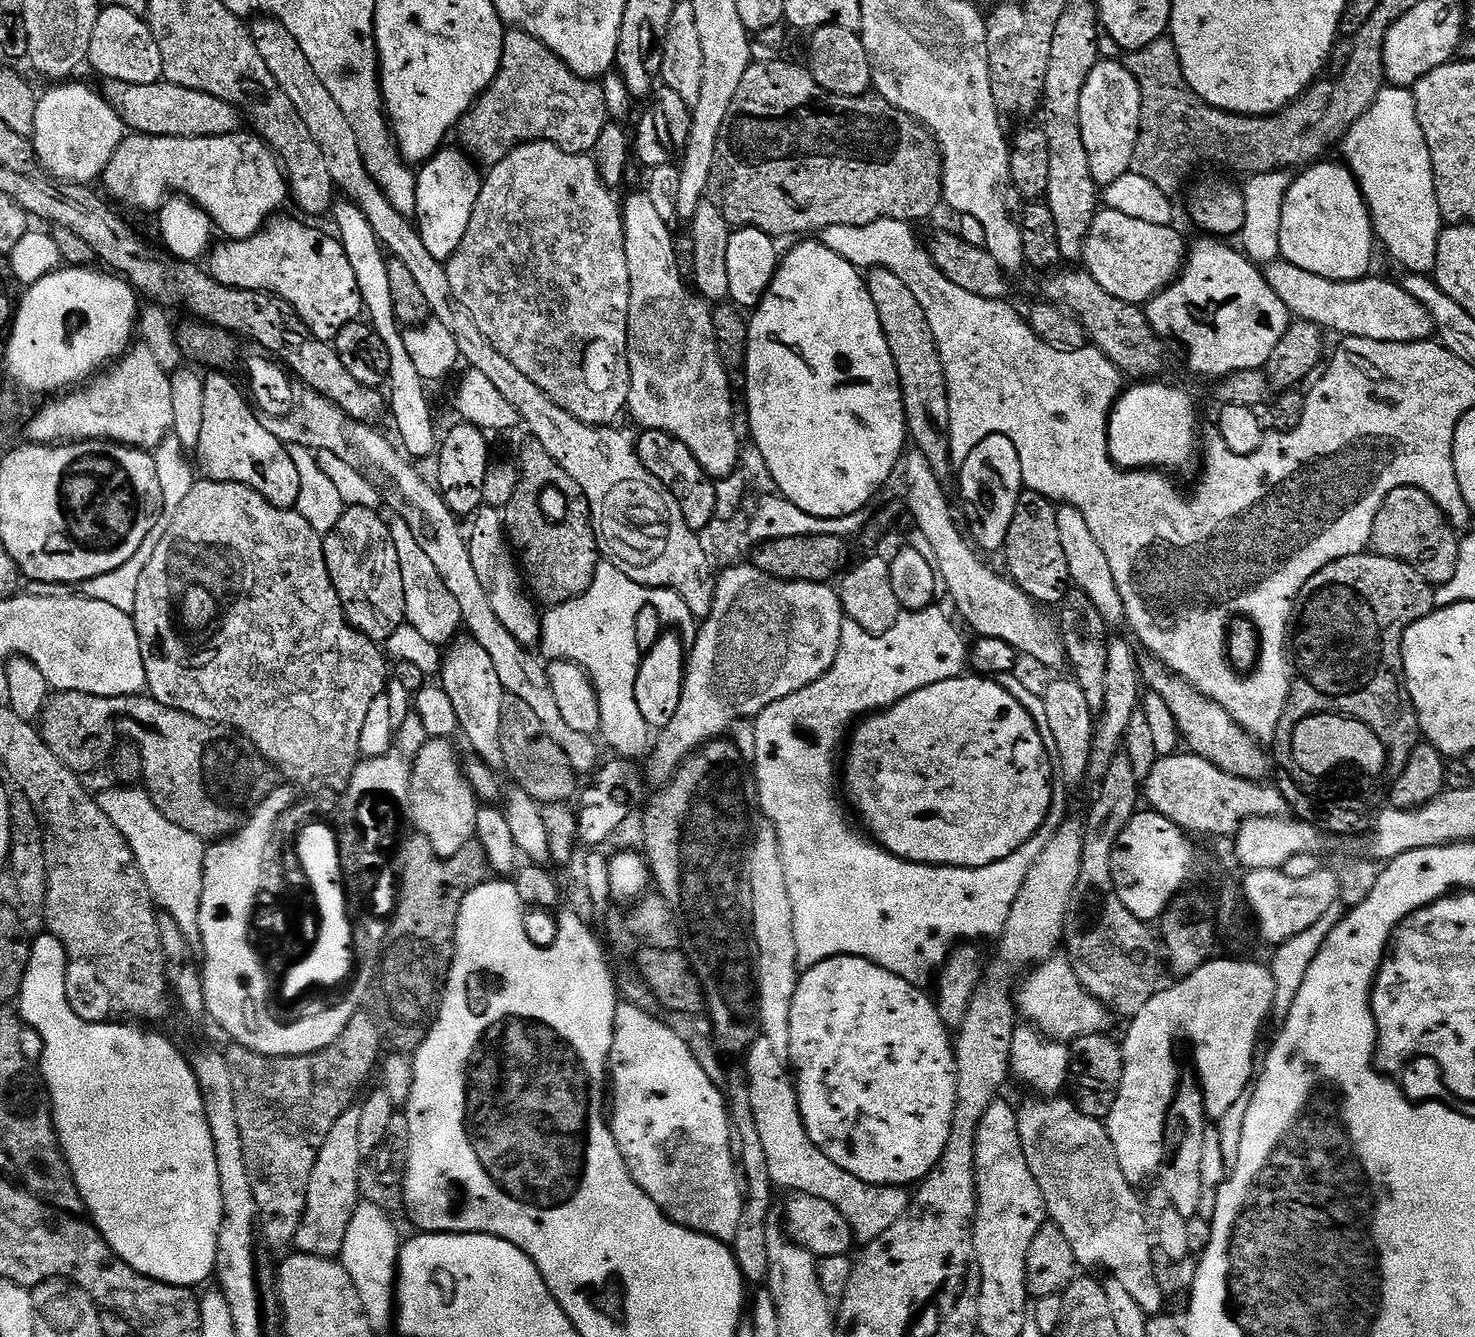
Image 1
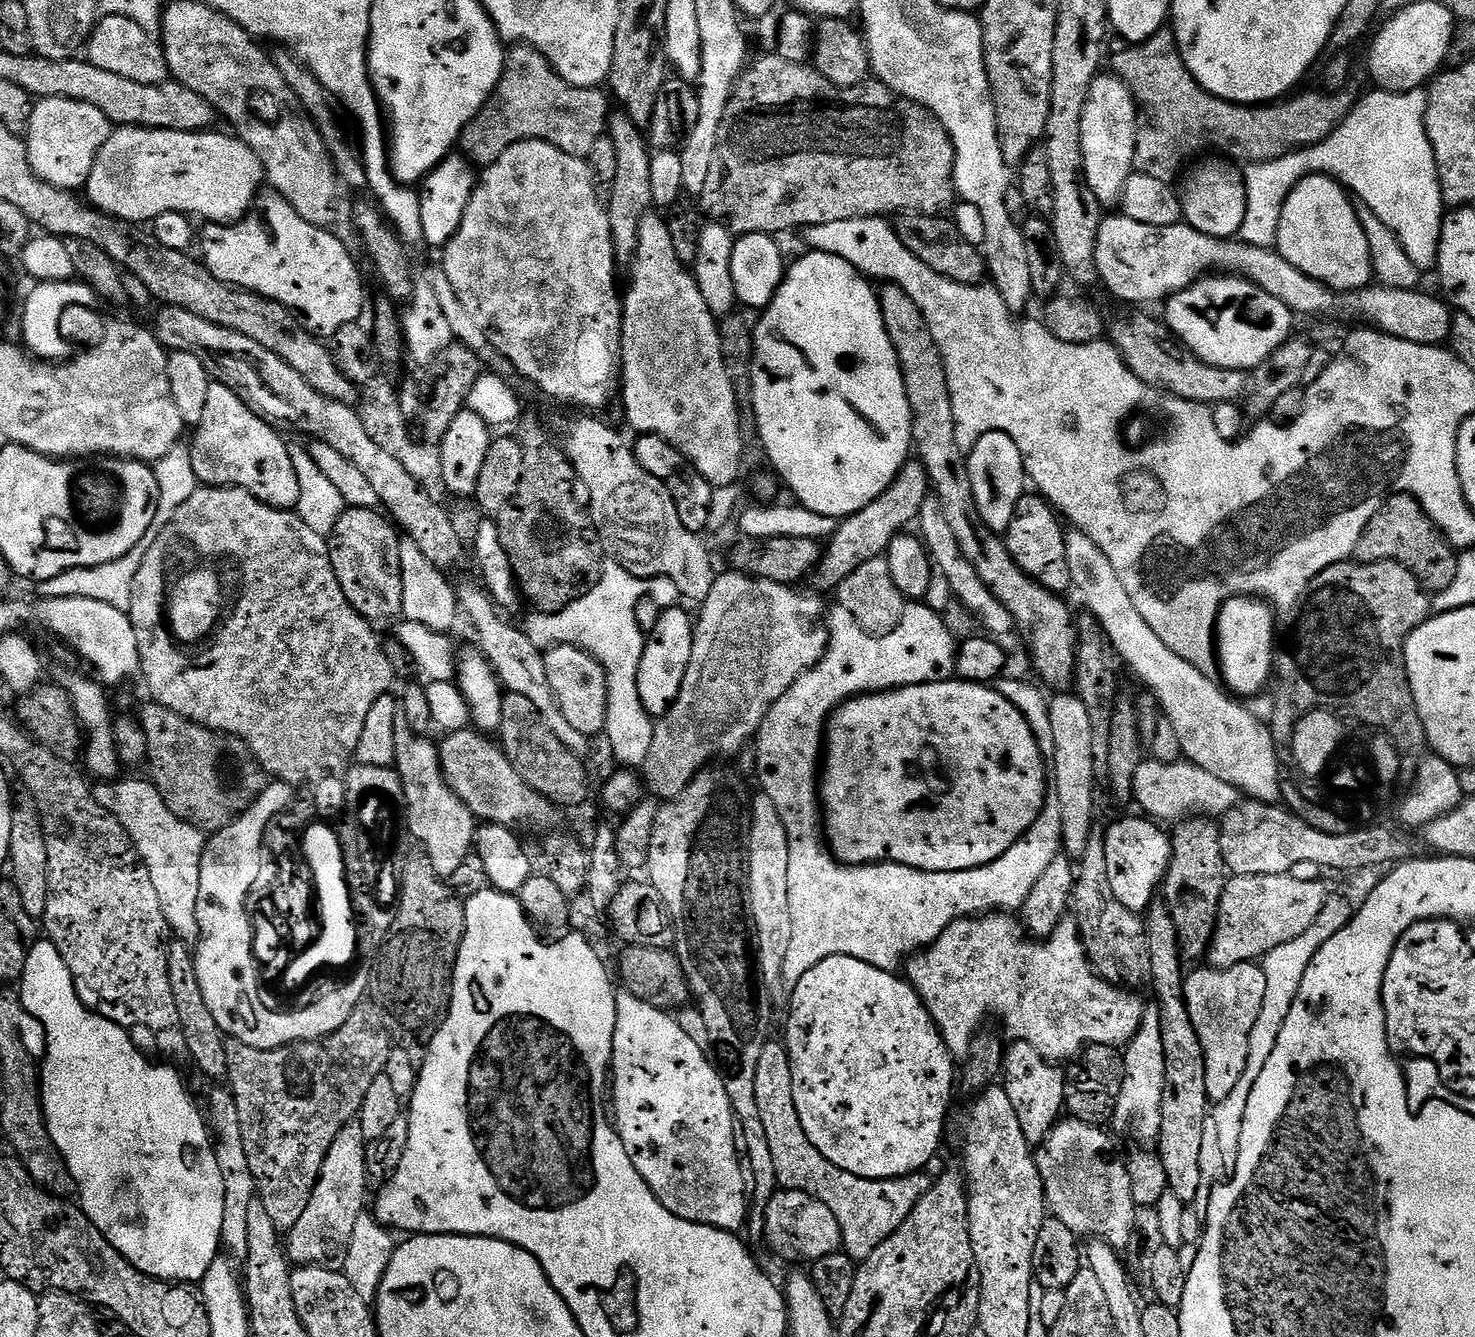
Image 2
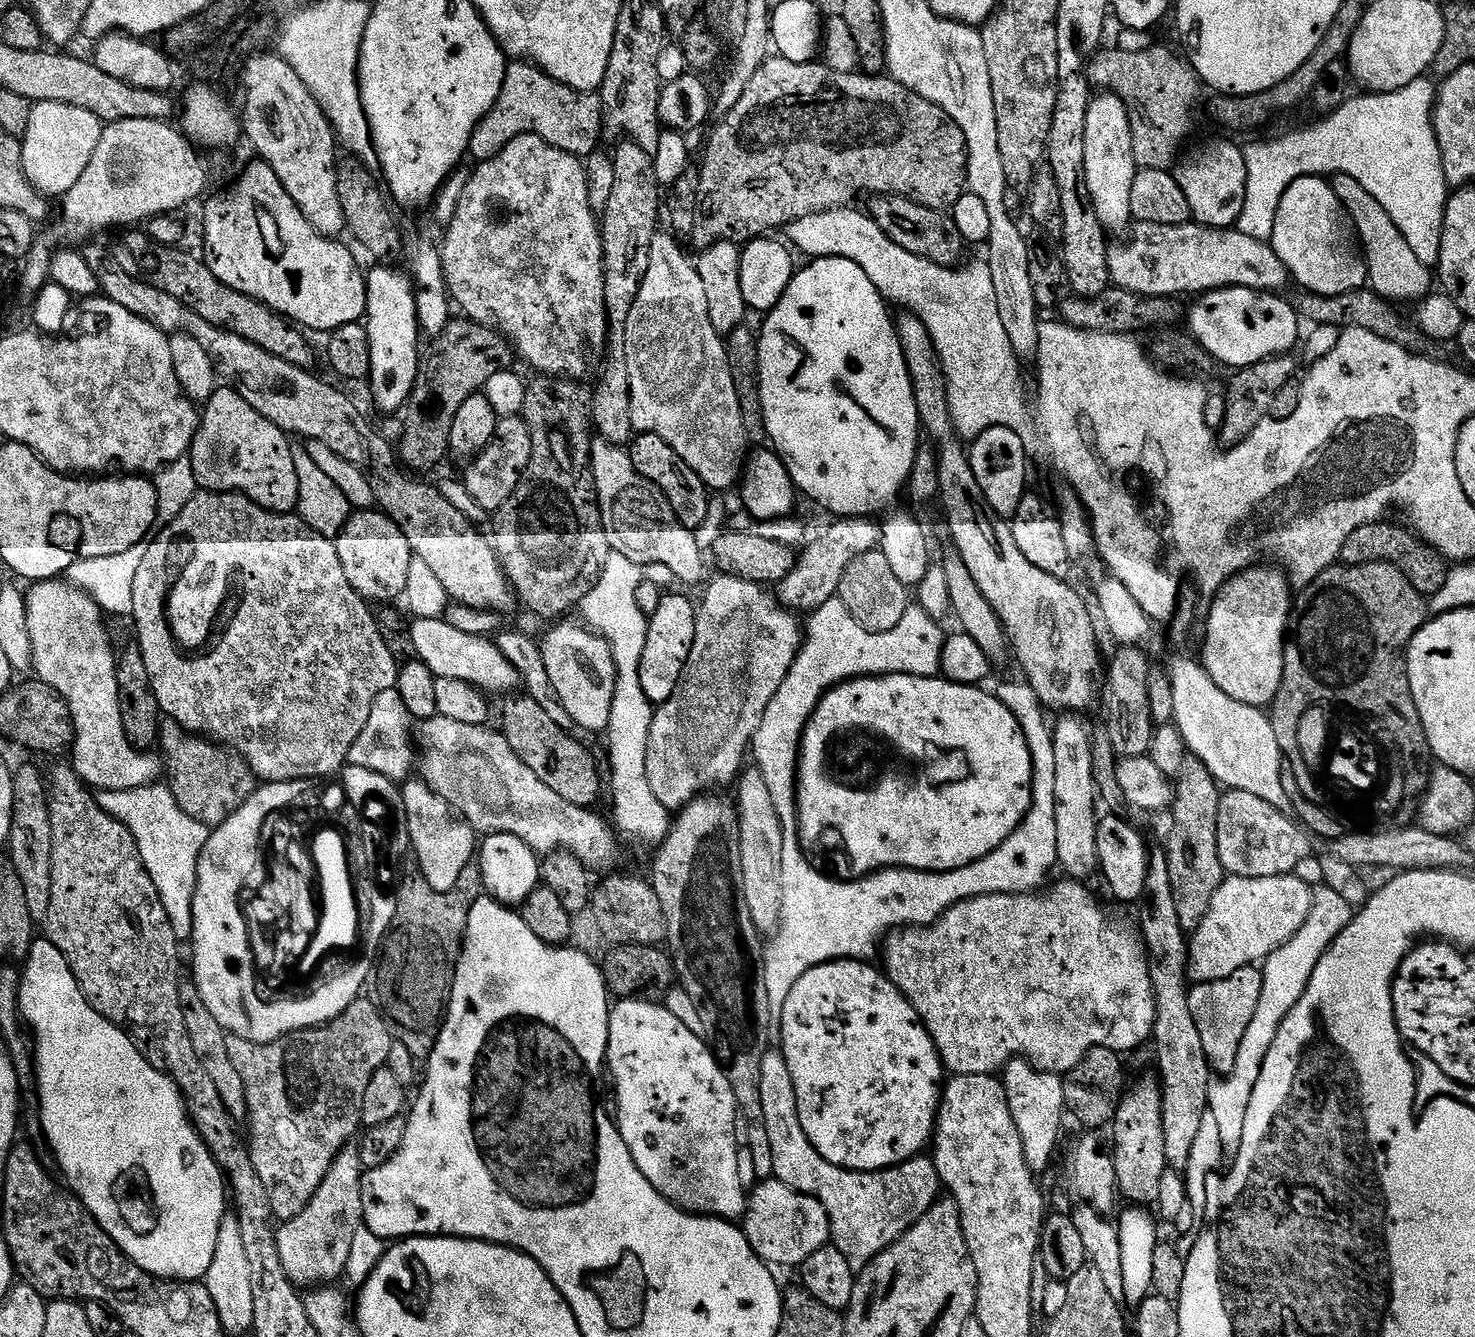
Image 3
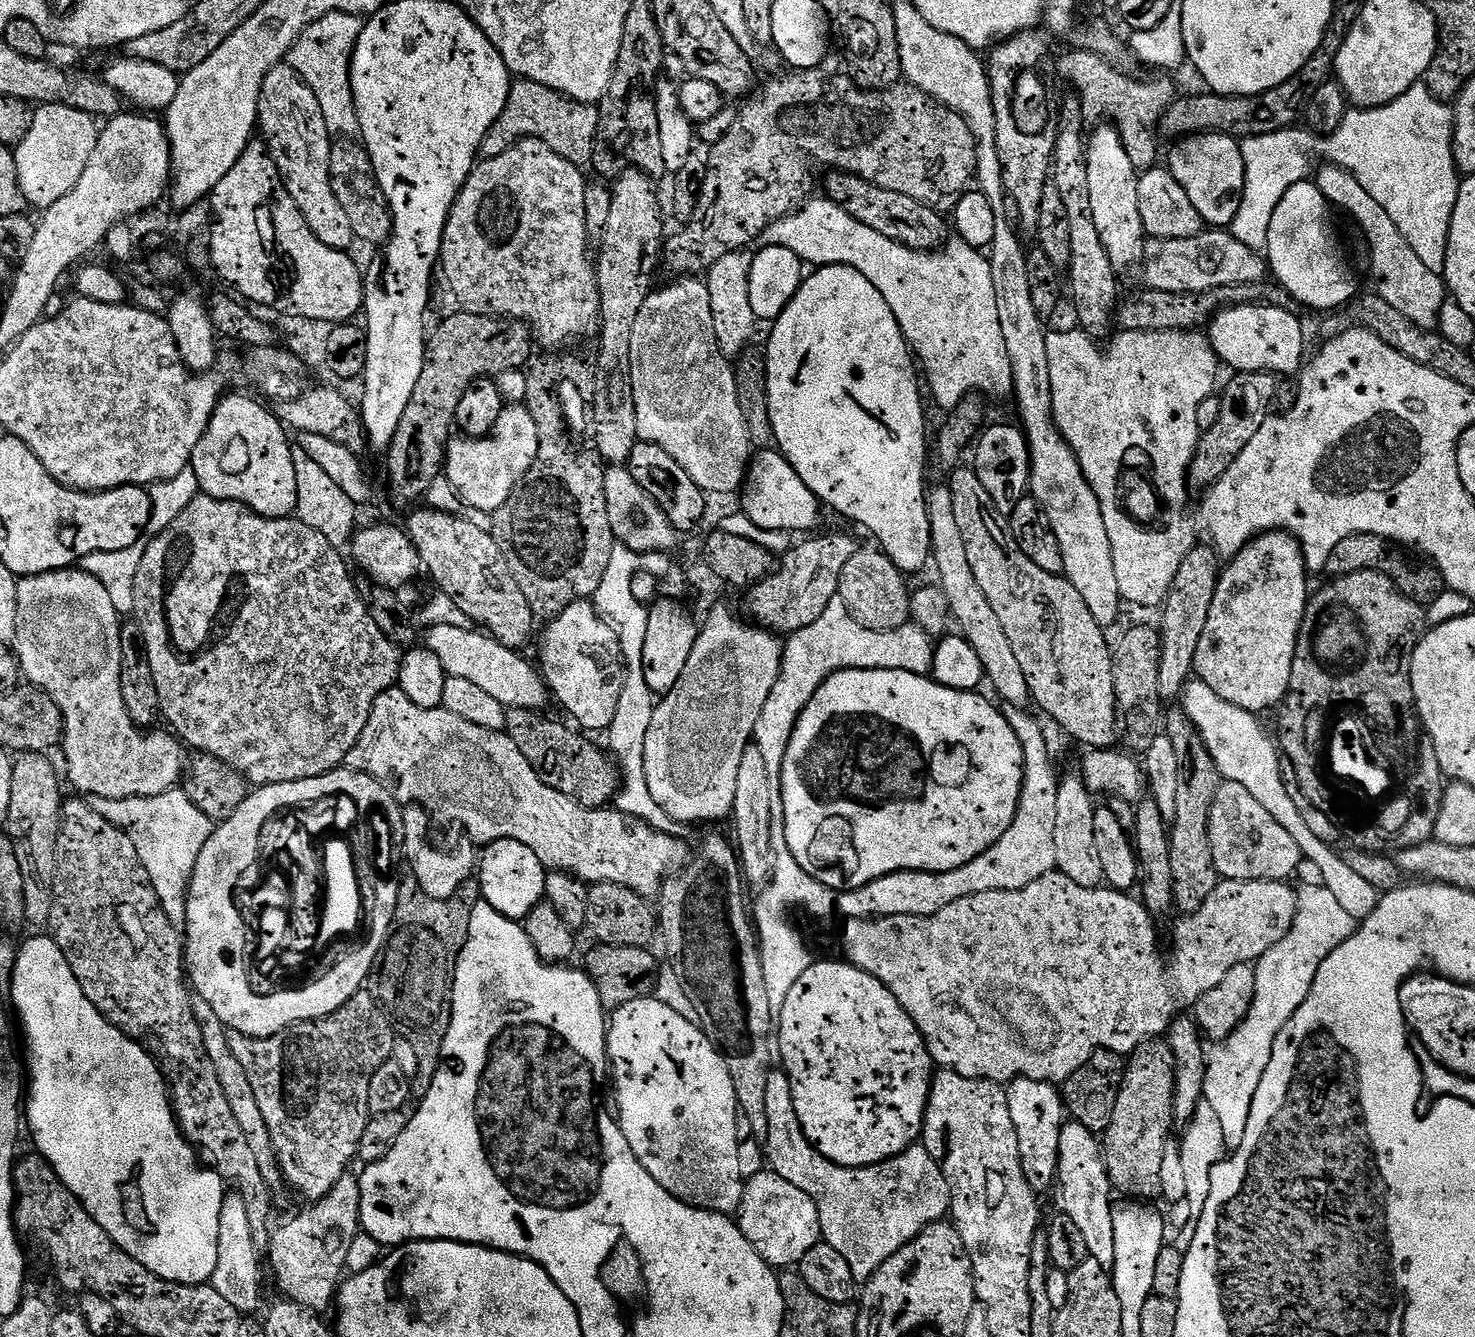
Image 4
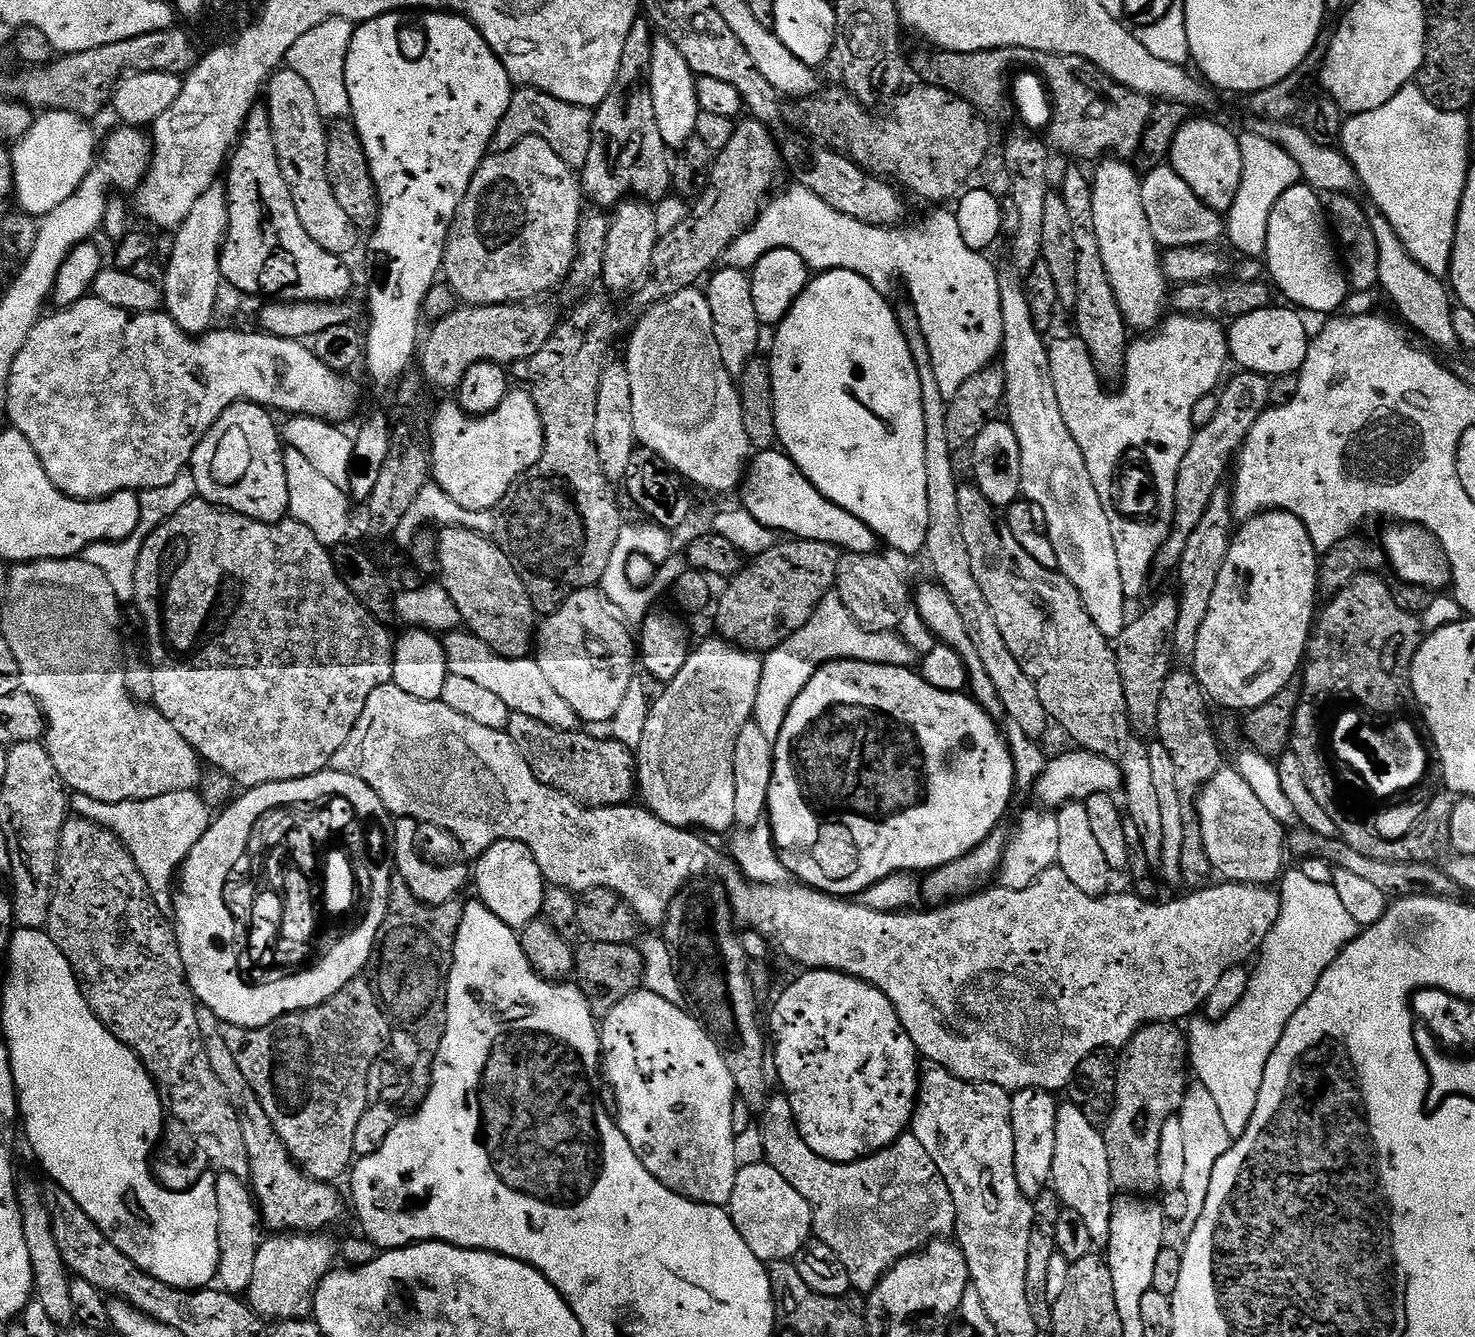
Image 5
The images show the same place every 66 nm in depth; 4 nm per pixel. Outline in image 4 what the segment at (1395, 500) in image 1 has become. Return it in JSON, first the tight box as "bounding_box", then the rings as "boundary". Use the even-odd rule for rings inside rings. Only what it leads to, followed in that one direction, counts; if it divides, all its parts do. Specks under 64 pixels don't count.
{"bounding_box":[1324,532,1446,606],"boundary":[[[1356,532],[1350,538],[1342,538],[1334,550],[1330,550],[1330,558],[1326,562],[1324,572],[1329,577],[1335,578],[1345,576],[1346,574],[1358,574],[1362,570],[1374,570],[1375,572],[1384,572],[1414,602],[1425,606],[1433,604],[1443,592],[1446,591],[1444,580],[1440,574],[1440,569],[1428,564],[1411,564],[1389,541],[1383,536],[1374,534],[1362,534]],[[1393,548],[1393,549],[1392,549]]]}

